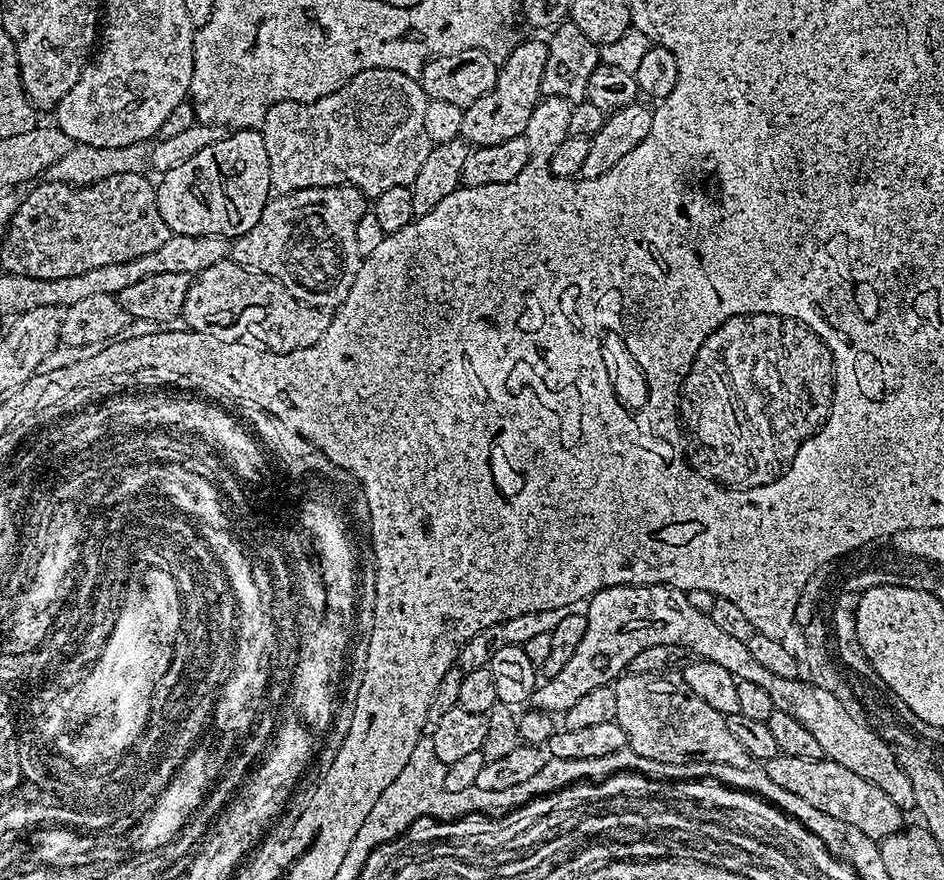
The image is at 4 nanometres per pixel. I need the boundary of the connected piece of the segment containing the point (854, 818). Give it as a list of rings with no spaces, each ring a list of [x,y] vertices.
[[[778,755],[763,761],[762,769],[774,782],[774,786],[782,786],[782,790],[790,790],[790,794],[798,794],[802,802],[810,802],[814,810],[822,810],[822,814],[830,814],[830,818],[838,818],[838,822],[850,822],[850,826],[858,826],[862,834],[874,841],[905,827],[905,813],[878,786],[863,780],[854,770],[846,770],[838,762],[830,759],[811,760],[810,758],[794,758],[793,756]]]

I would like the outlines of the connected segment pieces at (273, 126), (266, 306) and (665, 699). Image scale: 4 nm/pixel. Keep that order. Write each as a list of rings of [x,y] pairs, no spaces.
[[[367,68],[354,74],[354,78],[347,80],[338,90],[334,90],[309,104],[299,104],[293,100],[283,100],[277,104],[272,104],[266,110],[266,118],[262,125],[262,135],[266,142],[264,159],[270,166],[272,192],[283,194],[307,188],[333,188],[339,184],[349,184],[357,188],[365,198],[375,198],[386,194],[386,190],[391,190],[393,186],[409,187],[414,182],[414,178],[418,178],[418,170],[422,170],[422,162],[426,162],[426,154],[430,154],[433,145],[430,138],[426,138],[425,115],[428,101],[428,95],[422,90],[417,77],[407,76],[404,72],[389,68]]]
[[[231,258],[196,273],[182,313],[182,320],[191,331],[219,336],[236,324],[238,331],[248,335],[245,337],[270,352],[293,352],[314,346],[314,342],[326,334],[329,319],[325,309],[306,307],[274,278],[246,270]]]
[[[644,673],[637,676],[624,674],[615,681],[618,710],[615,722],[625,732],[626,747],[642,758],[650,758],[654,762],[694,763],[697,760],[710,763],[721,763],[738,768],[753,767],[754,761],[746,754],[734,738],[730,728],[726,726],[726,716],[714,710],[698,694],[688,691],[679,679],[671,680],[668,674]]]

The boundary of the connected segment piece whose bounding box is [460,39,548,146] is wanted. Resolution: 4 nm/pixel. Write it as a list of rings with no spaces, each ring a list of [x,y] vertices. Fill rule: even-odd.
[[[524,40],[499,65],[494,86],[482,98],[469,104],[462,114],[461,137],[469,145],[501,144],[515,136],[522,136],[526,122],[532,117],[536,104],[542,99],[542,73],[546,70],[547,43],[541,40]]]

